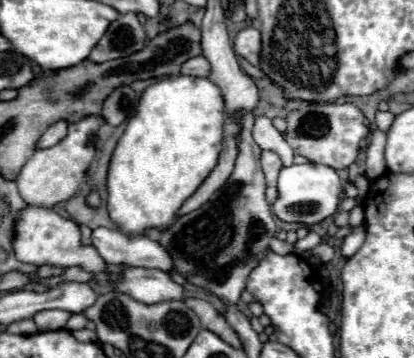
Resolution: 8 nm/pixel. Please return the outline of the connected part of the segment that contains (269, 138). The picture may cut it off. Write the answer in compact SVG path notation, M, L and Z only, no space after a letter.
M257 116L255 118L255 130L253 130L253 138L255 142L261 146L261 150L273 150L281 162L285 166L293 164L293 150L291 146L285 142L285 138L275 130L275 126L271 124L269 118L265 116Z

